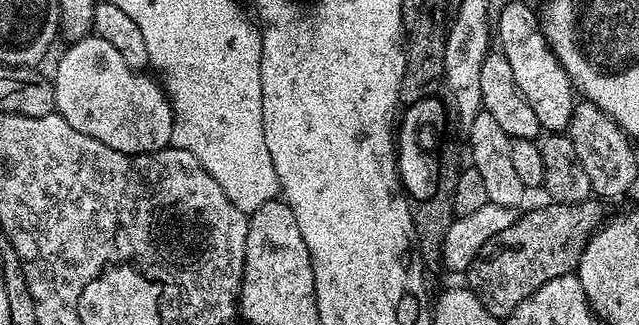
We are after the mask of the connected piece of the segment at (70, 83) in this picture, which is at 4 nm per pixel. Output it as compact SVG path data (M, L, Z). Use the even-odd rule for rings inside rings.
M88 35L85 38L81 38L75 44L68 44L65 49L67 50L64 51L63 58L60 59L55 73L53 69L53 80L55 82L55 108L59 116L64 117L69 123L69 127L74 127L76 131L81 131L81 135L89 135L93 139L105 143L105 147L113 147L113 151L121 151L122 153L155 153L157 150L166 149L171 145L171 132L173 131L175 114L172 113L171 102L168 101L166 92L158 80L150 81L146 77L146 72L131 69L126 65L121 52L113 47L113 43L106 42L105 39L96 35Z

